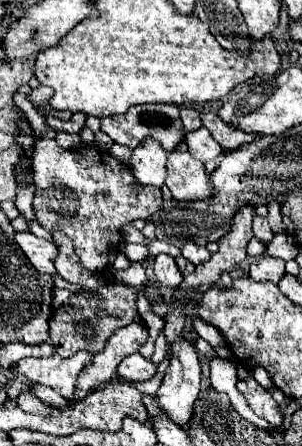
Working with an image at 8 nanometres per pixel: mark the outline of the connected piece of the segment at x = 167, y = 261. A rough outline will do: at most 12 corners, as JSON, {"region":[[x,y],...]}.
{"region":[[156,255],[154,275],[160,285],[178,287],[182,283],[174,257]]}

